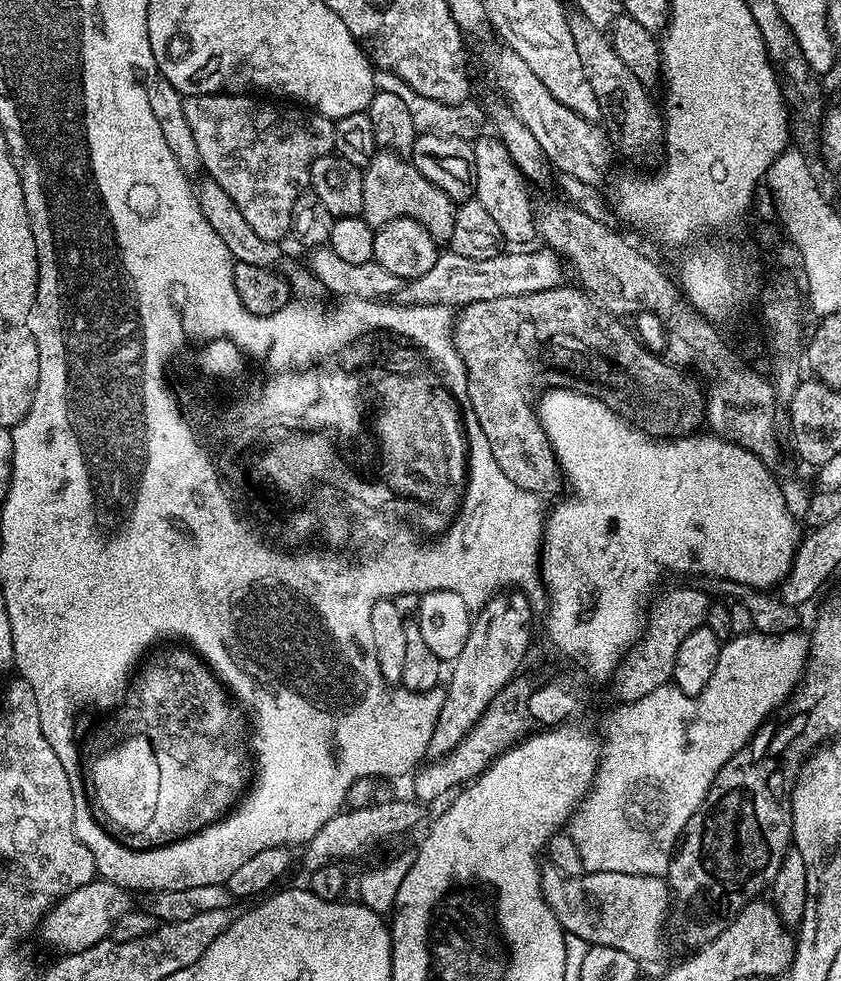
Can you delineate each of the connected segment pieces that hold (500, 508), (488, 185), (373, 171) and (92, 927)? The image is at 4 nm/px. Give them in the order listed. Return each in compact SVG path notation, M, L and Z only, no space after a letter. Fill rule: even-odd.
M473 425L472 441L466 447L466 455L472 468L466 474L468 484L467 499L462 502L462 508L455 513L450 522L447 539L442 540L440 544L460 544L460 556L452 560L452 584L436 584L438 589L451 590L462 598L467 608L471 612L480 611L486 601L492 599L500 591L508 588L519 588L529 600L529 607L543 613L547 609L547 591L540 575L540 553L543 551L543 521L544 509L542 510L543 501L536 493L522 490L521 487L515 486L506 474L502 473L502 468L494 459L493 451L490 450L490 442L486 439L486 434L481 428Z
M484 134L472 144L476 173L475 199L486 206L486 210L498 222L498 230L505 241L512 246L528 246L537 239L534 199L528 193L530 188L516 164L511 160L506 146L495 135ZM529 243L529 244L528 244Z
M380 150L369 164L363 165L362 171L360 215L370 227L381 228L386 222L394 222L394 218L410 218L417 220L435 238L437 245L444 246L451 241L457 205L442 190L438 190L426 174L419 172L411 159L399 152Z
M97 878L91 880L86 886L66 894L61 900L56 901L47 912L44 913L44 919L38 925L38 933L52 948L57 948L60 954L69 954L86 950L94 946L100 940L107 940L113 935L117 924L123 921L124 917L133 911L132 900L129 889L119 888L117 884L110 883L109 880Z

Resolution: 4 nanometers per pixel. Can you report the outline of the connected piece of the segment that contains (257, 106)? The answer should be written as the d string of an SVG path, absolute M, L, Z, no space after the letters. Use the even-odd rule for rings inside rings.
M252 94L228 95L184 96L186 122L190 122L190 131L194 133L203 171L234 198L234 206L242 210L246 222L254 226L261 238L283 241L292 226L292 204L305 191L312 175L312 164L334 149L334 123L327 116L300 106L285 106L280 102L267 104L264 100L255 100Z

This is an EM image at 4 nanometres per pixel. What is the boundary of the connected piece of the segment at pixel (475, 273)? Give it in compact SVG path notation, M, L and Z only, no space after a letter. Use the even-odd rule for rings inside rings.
M533 247L531 250L504 250L499 256L481 260L462 258L462 254L451 250L441 251L440 257L430 270L426 270L426 274L400 288L399 303L463 306L483 300L510 298L560 288L563 285L564 268L566 270L565 261L549 247L539 247ZM532 250L533 252L528 252Z

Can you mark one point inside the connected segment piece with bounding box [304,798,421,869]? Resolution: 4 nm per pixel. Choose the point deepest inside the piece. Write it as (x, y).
(350, 831)

